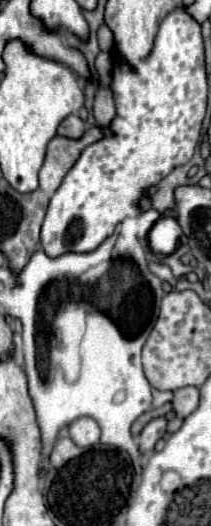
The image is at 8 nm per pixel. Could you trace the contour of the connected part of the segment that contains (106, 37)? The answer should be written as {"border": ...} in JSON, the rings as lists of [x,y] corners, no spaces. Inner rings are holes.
{"border":[[[102,24],[98,28],[98,44],[100,44],[102,52],[112,52],[112,48],[114,48],[114,38],[112,38],[112,32],[108,30],[106,24]]]}

